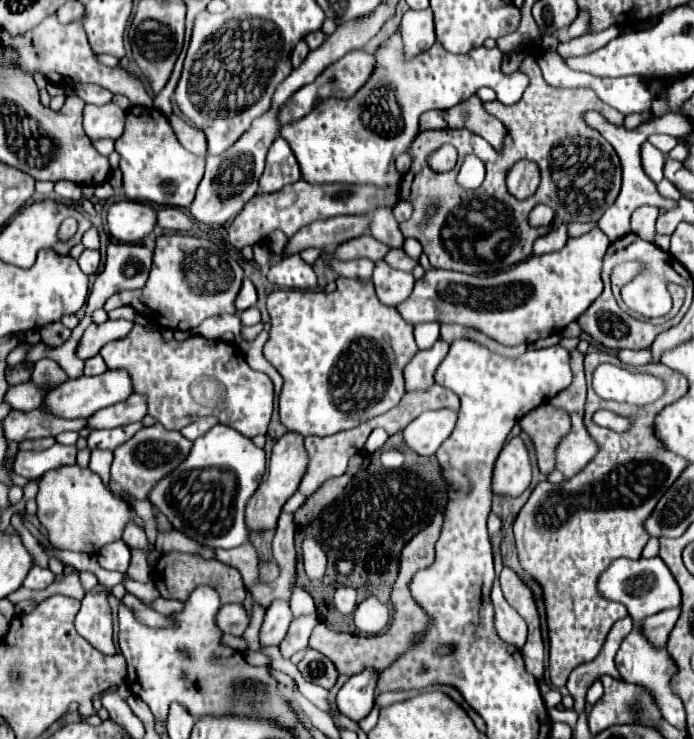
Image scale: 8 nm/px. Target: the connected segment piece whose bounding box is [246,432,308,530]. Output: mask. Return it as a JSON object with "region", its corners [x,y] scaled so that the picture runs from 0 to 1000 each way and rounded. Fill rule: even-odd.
{"region":[[[412,585],[392,606],[380,655],[375,655],[372,663],[366,666],[366,671],[357,677],[357,685],[354,685],[357,704],[354,706],[357,706],[360,717],[386,717],[386,714],[398,712],[409,679],[429,663],[429,658],[441,641],[441,633],[444,633],[444,612],[438,604],[438,590],[429,585]]]}

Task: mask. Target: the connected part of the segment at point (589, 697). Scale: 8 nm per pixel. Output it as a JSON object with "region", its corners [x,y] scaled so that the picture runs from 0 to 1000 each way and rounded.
{"region":[[[860,919],[847,932],[844,939],[844,951],[854,955],[870,939],[870,931],[865,919]]]}

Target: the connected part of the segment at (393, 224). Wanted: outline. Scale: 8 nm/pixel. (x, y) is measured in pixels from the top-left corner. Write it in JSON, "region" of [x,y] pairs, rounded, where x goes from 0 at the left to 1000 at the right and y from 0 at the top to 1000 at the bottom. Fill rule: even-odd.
{"region":[[[542,281],[536,287],[536,300],[533,300],[533,317],[542,319],[542,325],[550,325],[553,330],[562,330],[565,336],[579,336],[582,319],[576,314],[576,303],[571,300],[562,281]]]}

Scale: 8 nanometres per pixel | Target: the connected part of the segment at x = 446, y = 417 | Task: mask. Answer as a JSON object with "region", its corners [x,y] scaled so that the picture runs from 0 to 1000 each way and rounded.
{"region":[[[654,555],[611,558],[582,579],[582,595],[605,617],[622,617],[651,587],[657,566]]]}

